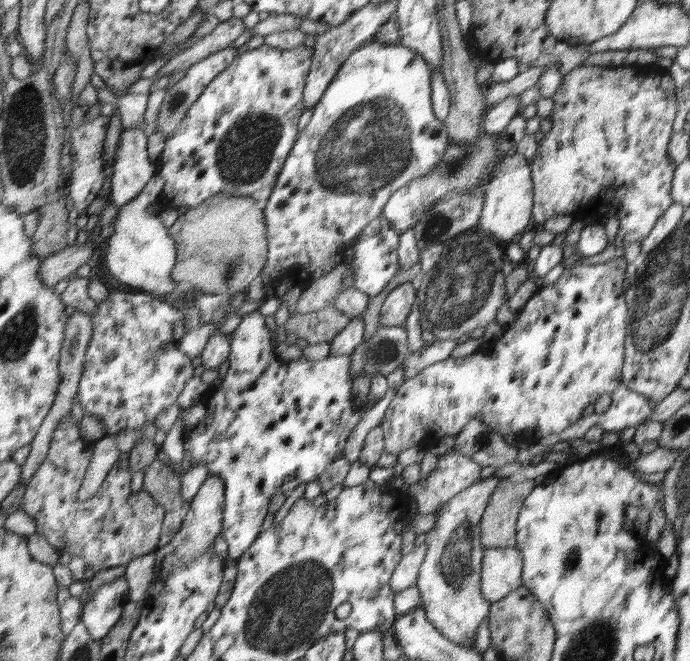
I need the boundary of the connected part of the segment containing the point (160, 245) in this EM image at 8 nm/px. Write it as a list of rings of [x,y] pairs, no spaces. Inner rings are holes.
[[[158,172],[154,174],[142,188],[140,194],[132,199],[128,205],[118,208],[114,231],[112,231],[110,241],[108,243],[108,252],[106,253],[107,266],[109,272],[122,284],[128,284],[138,289],[142,288],[146,292],[154,292],[159,295],[171,294],[174,291],[175,279],[173,278],[173,269],[176,268],[177,245],[171,236],[168,236],[169,230],[162,228],[162,222],[158,220],[158,216],[152,216],[148,210],[158,203],[158,196],[165,190],[165,178]]]

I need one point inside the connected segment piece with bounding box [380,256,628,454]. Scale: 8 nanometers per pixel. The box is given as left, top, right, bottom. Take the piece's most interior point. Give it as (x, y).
(565, 349)

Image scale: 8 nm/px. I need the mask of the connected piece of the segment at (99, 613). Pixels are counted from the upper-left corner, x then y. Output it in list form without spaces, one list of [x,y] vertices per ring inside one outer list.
[[[126,578],[114,579],[110,584],[102,584],[91,598],[86,597],[82,621],[90,631],[90,637],[96,640],[107,636],[122,614],[122,608],[128,598]]]

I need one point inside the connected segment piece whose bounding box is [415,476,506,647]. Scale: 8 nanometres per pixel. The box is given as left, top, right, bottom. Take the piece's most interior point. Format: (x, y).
(449, 582)

